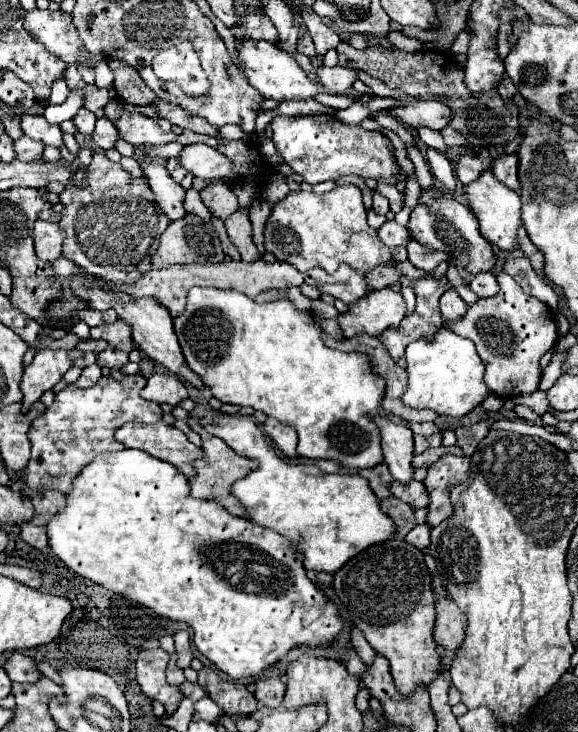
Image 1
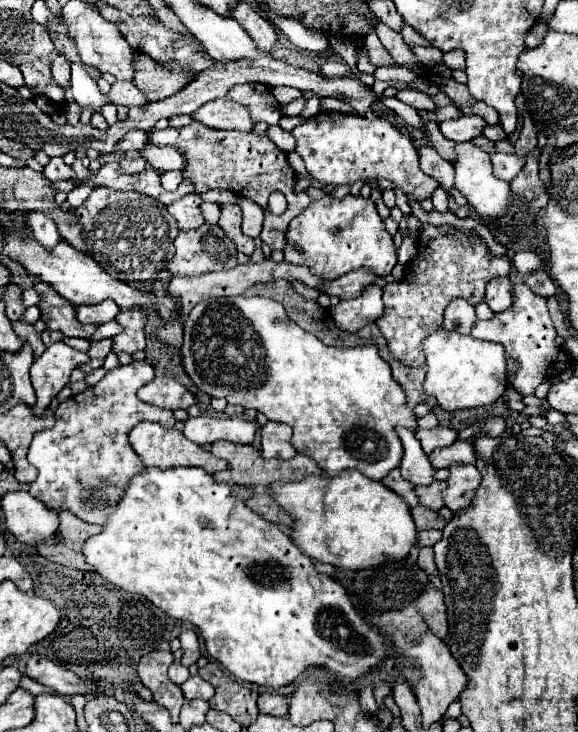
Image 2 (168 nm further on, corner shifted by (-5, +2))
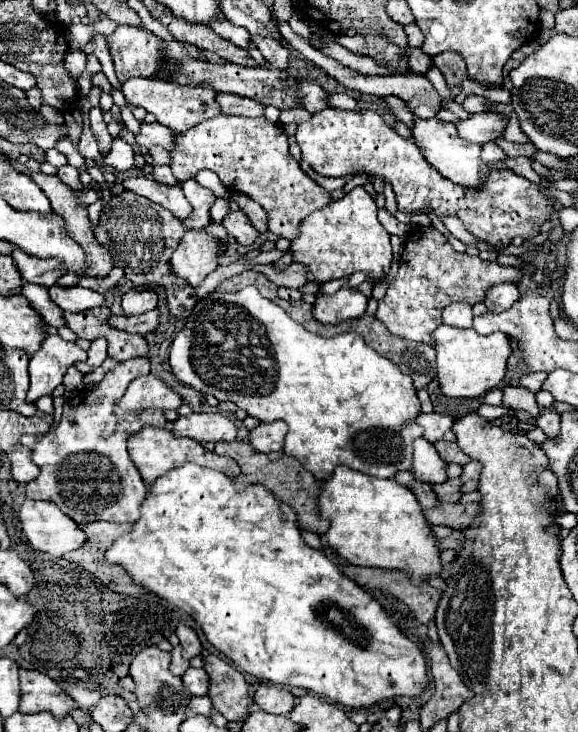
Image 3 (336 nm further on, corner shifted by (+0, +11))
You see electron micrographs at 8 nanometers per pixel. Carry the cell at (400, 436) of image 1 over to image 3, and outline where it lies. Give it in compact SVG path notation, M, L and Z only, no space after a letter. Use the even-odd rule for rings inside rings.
M427 439L415 441L415 457L411 473L425 483L443 483L447 479L447 463L437 455Z

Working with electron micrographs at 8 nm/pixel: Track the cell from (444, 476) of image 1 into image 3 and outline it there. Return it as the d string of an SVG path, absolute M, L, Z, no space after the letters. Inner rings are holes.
M469 461L467 465L463 465L463 493L467 491L475 491L479 485L479 473L481 473L481 463L479 461Z

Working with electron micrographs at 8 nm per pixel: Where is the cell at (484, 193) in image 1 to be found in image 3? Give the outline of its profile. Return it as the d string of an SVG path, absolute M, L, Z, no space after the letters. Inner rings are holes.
M415 117L413 119L413 127L411 127L411 137L415 139L415 143L419 145L419 149L423 151L427 163L437 169L445 179L463 185L463 187L479 187L485 181L483 169L481 169L481 147L477 143L465 141L457 135L457 129L453 123L447 121L439 121L437 117L433 119L421 119Z

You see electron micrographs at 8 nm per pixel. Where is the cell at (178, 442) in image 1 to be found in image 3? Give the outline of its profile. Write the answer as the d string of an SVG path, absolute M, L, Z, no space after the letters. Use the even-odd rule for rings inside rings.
M145 427L141 429L137 435L133 435L129 439L129 455L141 475L141 479L151 485L155 483L161 473L167 473L175 467L181 467L185 463L195 463L195 465L201 465L201 467L211 467L211 469L217 469L221 473L225 473L231 481L241 475L241 469L239 465L231 459L231 457L221 457L221 455L215 455L211 451L205 451L203 445L199 445L197 441L191 441L191 439L179 439L179 437L173 437L171 431L167 429L157 429L157 427Z

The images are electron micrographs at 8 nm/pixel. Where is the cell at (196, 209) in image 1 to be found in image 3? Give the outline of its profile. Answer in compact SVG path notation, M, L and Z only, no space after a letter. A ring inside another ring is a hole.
M217 199L213 203L213 209L211 209L211 217L213 217L213 223L221 223L221 219L229 213L229 201L227 199Z

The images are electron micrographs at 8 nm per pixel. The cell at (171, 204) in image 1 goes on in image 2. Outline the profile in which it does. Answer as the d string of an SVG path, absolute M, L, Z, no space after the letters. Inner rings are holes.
M186 194L178 202L172 202L168 206L168 212L176 218L180 230L192 230L204 224L204 218L200 214L200 202L202 198L198 194Z

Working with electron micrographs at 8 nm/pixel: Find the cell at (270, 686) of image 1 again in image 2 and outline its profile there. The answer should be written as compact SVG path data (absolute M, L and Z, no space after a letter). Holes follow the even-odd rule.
M260 694L258 696L258 708L264 714L272 714L272 716L286 716L288 714L288 696L282 694Z

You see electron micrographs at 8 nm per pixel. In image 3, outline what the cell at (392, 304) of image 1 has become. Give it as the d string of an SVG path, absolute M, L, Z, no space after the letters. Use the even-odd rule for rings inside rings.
M349 287L339 289L335 295L317 295L313 305L313 317L319 323L341 323L345 319L357 319L365 313L367 297L361 291Z

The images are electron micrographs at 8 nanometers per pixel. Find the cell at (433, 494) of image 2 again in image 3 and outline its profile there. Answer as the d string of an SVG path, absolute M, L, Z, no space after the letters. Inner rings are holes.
M447 479L445 483L433 485L433 491L437 493L441 503L459 503L463 491L461 491L461 479Z

